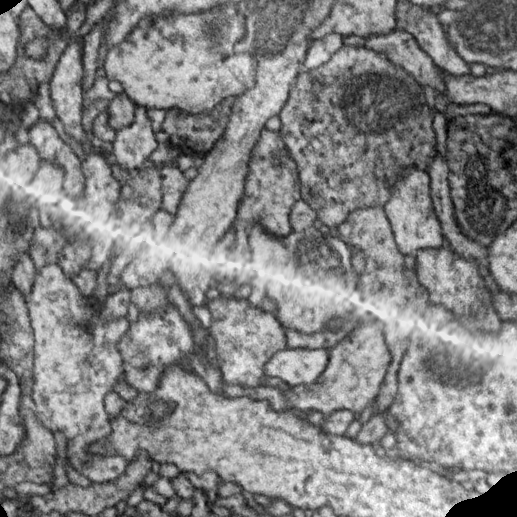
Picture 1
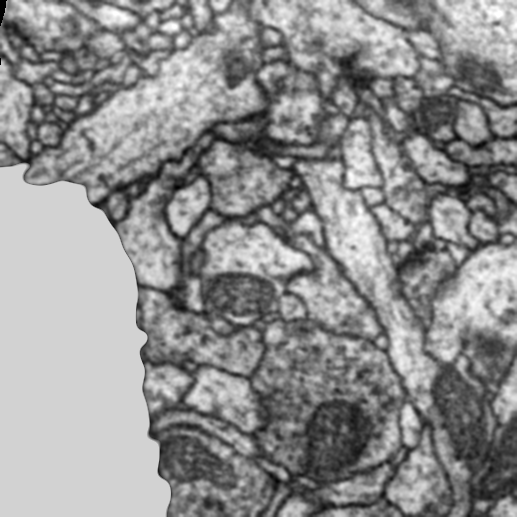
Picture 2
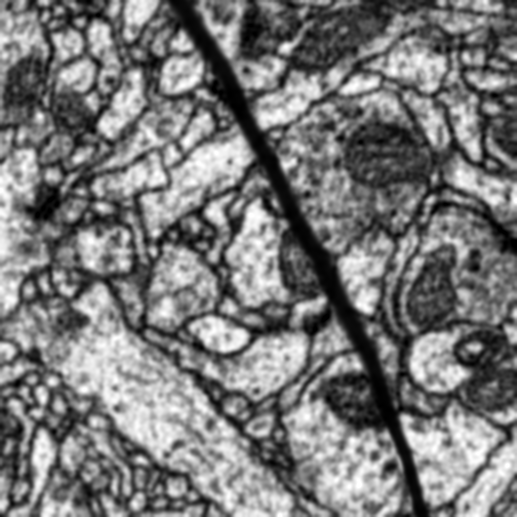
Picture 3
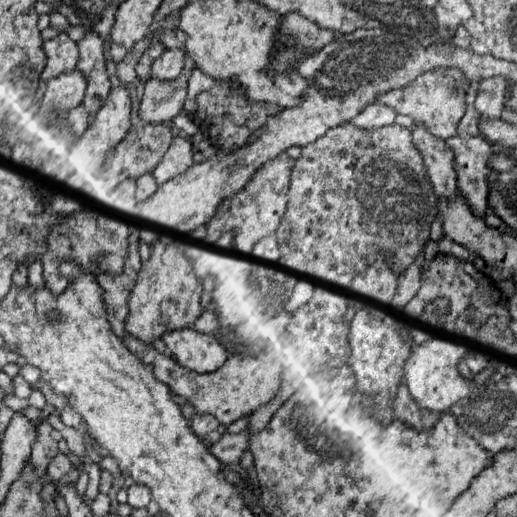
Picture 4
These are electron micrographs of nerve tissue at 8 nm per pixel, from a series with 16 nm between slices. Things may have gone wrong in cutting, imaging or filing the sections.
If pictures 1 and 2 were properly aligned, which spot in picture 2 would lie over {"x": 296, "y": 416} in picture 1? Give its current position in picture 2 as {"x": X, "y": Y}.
{"x": 147, "y": 174}

